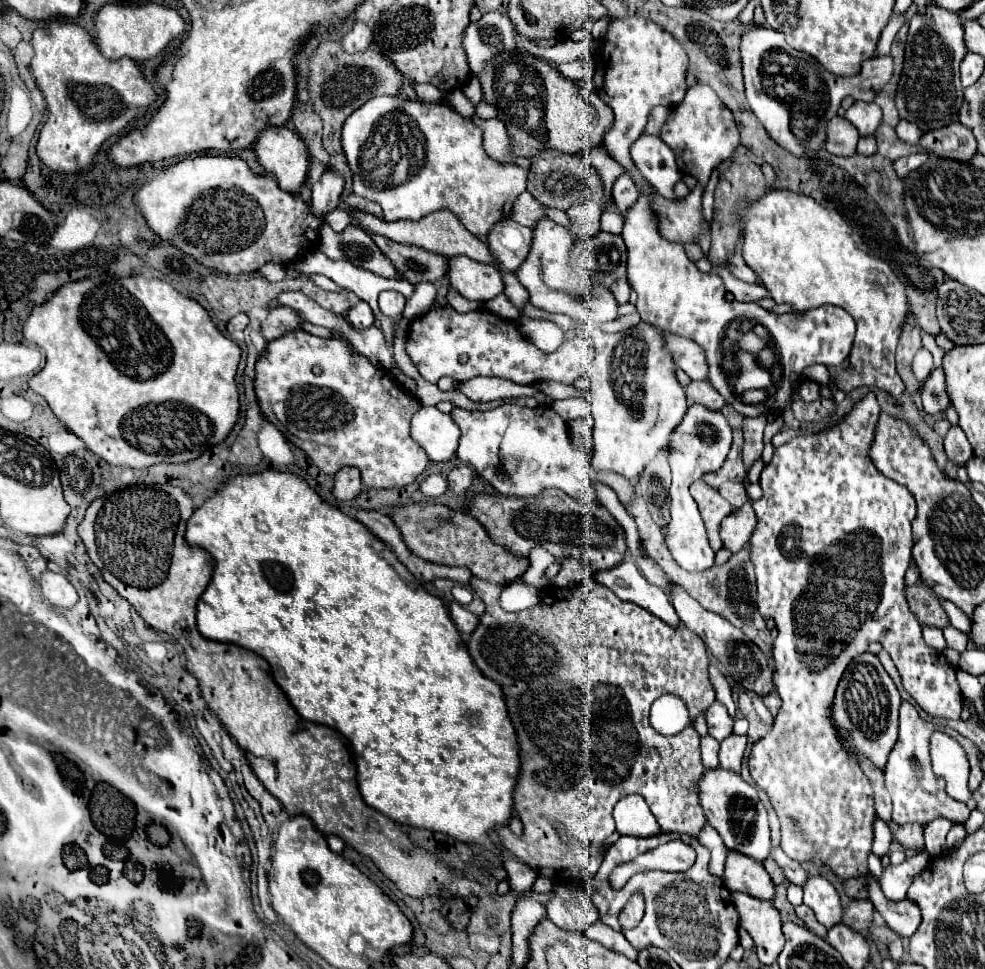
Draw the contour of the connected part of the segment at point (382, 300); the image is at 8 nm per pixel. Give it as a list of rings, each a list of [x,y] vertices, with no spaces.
[[[381,292],[379,294],[379,308],[385,316],[393,316],[393,318],[401,318],[403,314],[403,308],[405,308],[405,296],[399,294],[399,292]]]

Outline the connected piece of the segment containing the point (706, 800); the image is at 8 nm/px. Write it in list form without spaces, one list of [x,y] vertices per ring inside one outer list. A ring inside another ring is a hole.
[[[723,768],[705,770],[703,778],[699,780],[699,802],[707,816],[707,822],[721,834],[729,850],[745,854],[757,862],[767,860],[771,850],[767,810],[763,804],[759,804],[761,800],[757,790],[749,786],[739,774]]]

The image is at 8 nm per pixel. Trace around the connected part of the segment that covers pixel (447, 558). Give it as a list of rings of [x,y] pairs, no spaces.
[[[411,502],[403,506],[393,506],[389,516],[399,528],[407,548],[423,560],[445,564],[445,566],[465,566],[477,578],[483,578],[501,586],[511,584],[513,580],[523,576],[523,572],[529,566],[529,558],[511,556],[511,552],[495,544],[487,536],[487,530],[467,510],[451,510],[445,504]]]

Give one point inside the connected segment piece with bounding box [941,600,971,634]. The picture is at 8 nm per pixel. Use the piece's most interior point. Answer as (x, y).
(958, 618)

